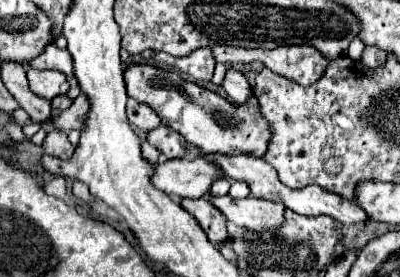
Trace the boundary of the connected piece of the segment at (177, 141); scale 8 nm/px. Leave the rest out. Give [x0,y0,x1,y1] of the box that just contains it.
[148,124,186,158]

